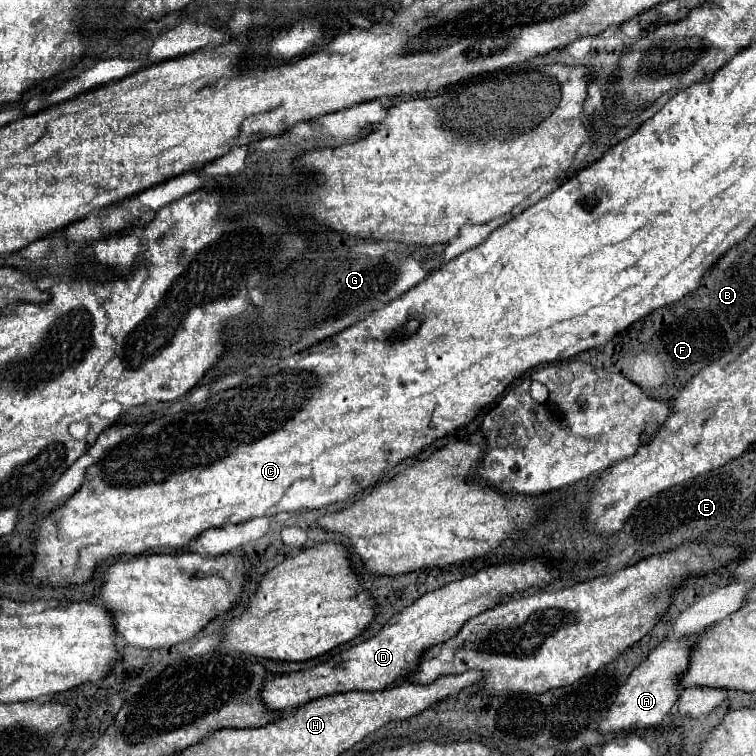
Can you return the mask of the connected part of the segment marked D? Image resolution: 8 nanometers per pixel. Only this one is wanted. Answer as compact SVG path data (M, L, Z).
M545 560L488 565L473 576L461 578L457 582L449 582L439 590L427 592L411 606L395 614L373 638L355 644L351 648L345 648L339 654L339 658L323 662L311 670L267 678L261 688L261 702L269 712L277 714L277 712L295 710L311 700L329 694L351 692L351 690L357 692L385 690L387 686L399 682L411 668L417 666L417 660L425 648L449 640L453 634L459 632L459 628L467 620L471 620L479 612L493 608L497 602L501 602L503 596L511 596L513 592L525 588L539 588L541 584L551 582L555 576L557 574L545 564Z

